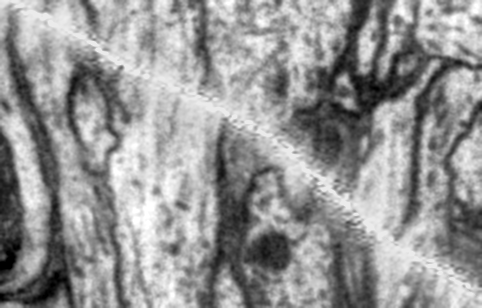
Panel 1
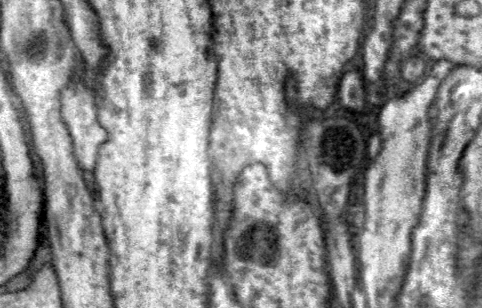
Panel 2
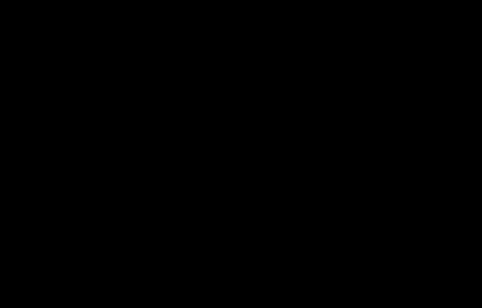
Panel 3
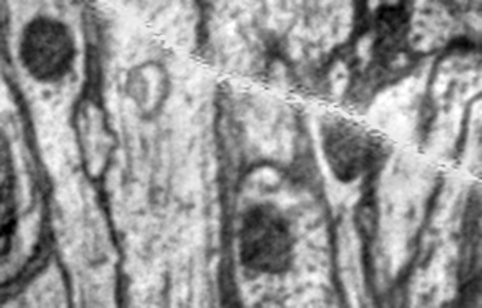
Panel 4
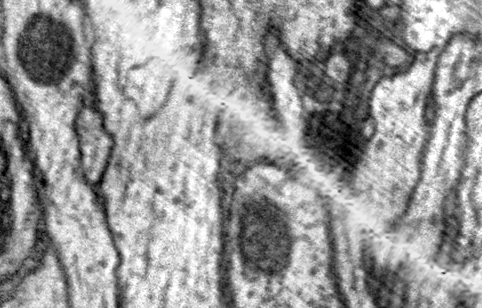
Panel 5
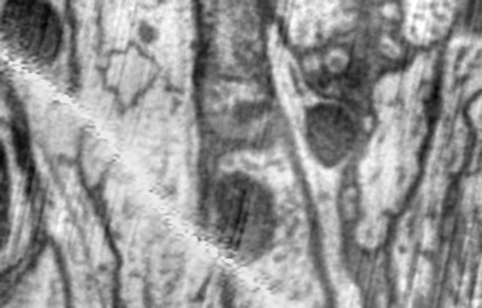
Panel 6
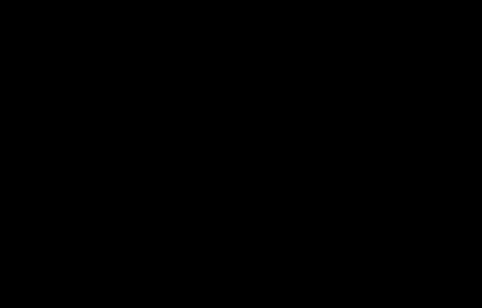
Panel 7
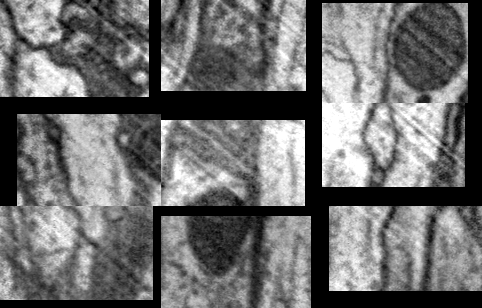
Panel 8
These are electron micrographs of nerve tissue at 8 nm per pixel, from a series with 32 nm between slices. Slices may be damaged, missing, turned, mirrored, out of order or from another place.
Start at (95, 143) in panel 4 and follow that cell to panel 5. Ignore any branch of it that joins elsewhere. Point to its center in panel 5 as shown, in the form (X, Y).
(96, 145)

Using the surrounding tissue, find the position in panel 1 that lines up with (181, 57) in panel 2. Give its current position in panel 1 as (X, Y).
(170, 54)

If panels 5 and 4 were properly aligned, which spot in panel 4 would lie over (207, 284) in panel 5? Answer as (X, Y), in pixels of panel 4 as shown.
(208, 283)

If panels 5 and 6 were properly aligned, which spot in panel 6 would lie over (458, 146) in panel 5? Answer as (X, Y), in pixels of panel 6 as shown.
(459, 143)

